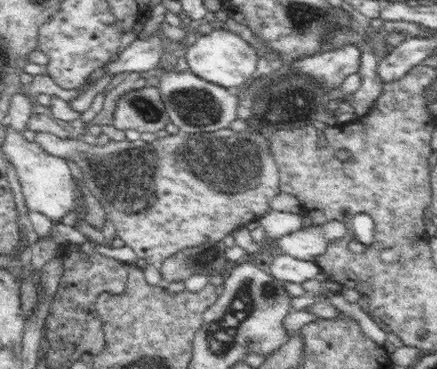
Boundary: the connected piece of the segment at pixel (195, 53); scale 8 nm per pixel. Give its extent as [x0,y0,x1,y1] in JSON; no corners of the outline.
[185,28,262,91]

